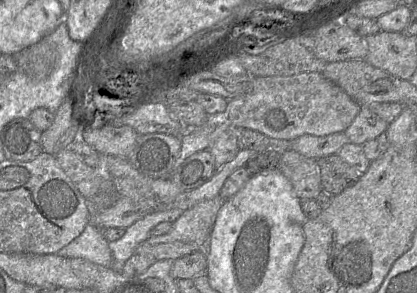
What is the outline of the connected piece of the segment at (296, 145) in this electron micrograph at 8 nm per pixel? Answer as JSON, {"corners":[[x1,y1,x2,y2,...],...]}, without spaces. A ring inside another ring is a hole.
{"corners":[[344,132,325,136,302,135,291,141,291,150,311,159,320,159,338,153,348,142]]}

